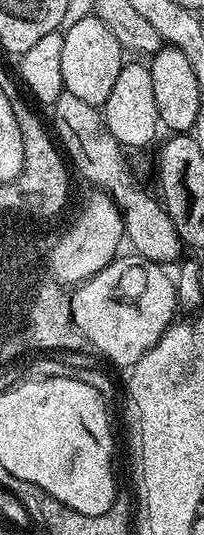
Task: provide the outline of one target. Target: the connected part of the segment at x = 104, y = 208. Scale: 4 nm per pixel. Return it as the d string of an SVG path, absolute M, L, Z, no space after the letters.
M96 190L91 194L93 196L85 202L80 217L73 224L67 225L69 236L61 236L59 248L56 248L55 255L52 255L53 276L67 286L73 286L80 281L87 282L92 277L101 275L108 265L117 259L121 251L120 240L122 244L125 239L124 218L120 215L120 207L103 190Z

